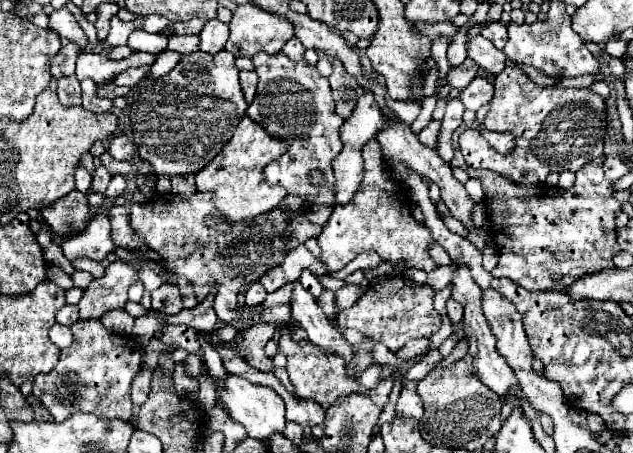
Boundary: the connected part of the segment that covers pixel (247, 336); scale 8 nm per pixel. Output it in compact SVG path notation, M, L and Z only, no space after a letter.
M254 324L250 330L238 332L236 352L238 352L240 356L244 356L246 362L250 362L250 366L254 366L256 370L260 370L260 372L272 372L272 374L286 386L286 390L288 390L296 400L300 400L298 394L296 394L296 390L294 390L294 386L290 384L290 378L288 378L286 368L280 368L280 370L278 370L278 368L272 364L272 360L264 356L264 346L266 346L266 342L274 336L274 330L276 330L276 328L278 328L278 324Z

